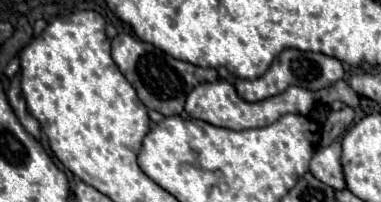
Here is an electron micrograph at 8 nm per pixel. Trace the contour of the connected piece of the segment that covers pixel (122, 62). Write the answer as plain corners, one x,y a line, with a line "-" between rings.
118,34
112,40
112,60
116,62
118,70
124,74
124,78
132,84
138,98
144,102
148,110
156,110
164,116
182,114
188,94
202,82
216,82
218,72
214,68
198,68
194,64
176,60
168,56
166,52
158,50
156,46
138,40
130,34

